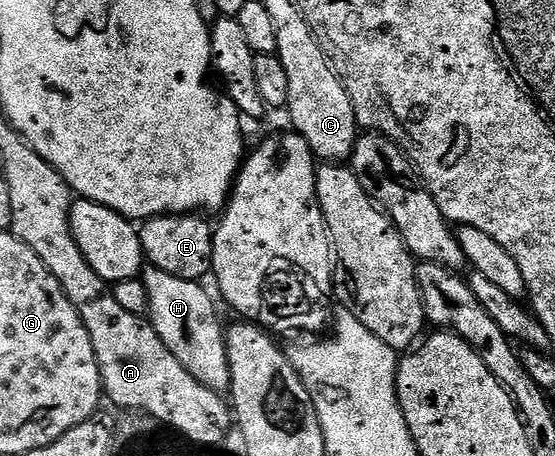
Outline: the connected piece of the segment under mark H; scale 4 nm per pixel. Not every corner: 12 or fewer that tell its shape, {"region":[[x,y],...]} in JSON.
{"region":[[153,267],[156,335],[197,381],[230,388],[224,324],[205,284]]}

